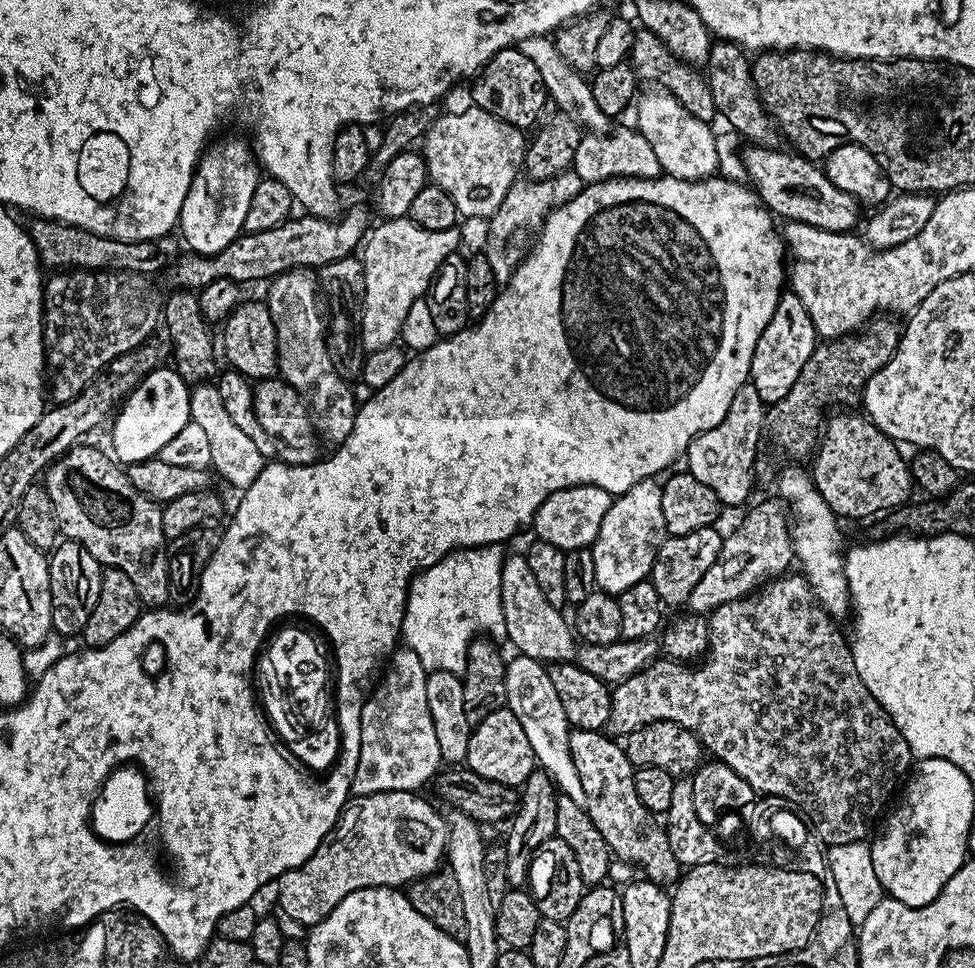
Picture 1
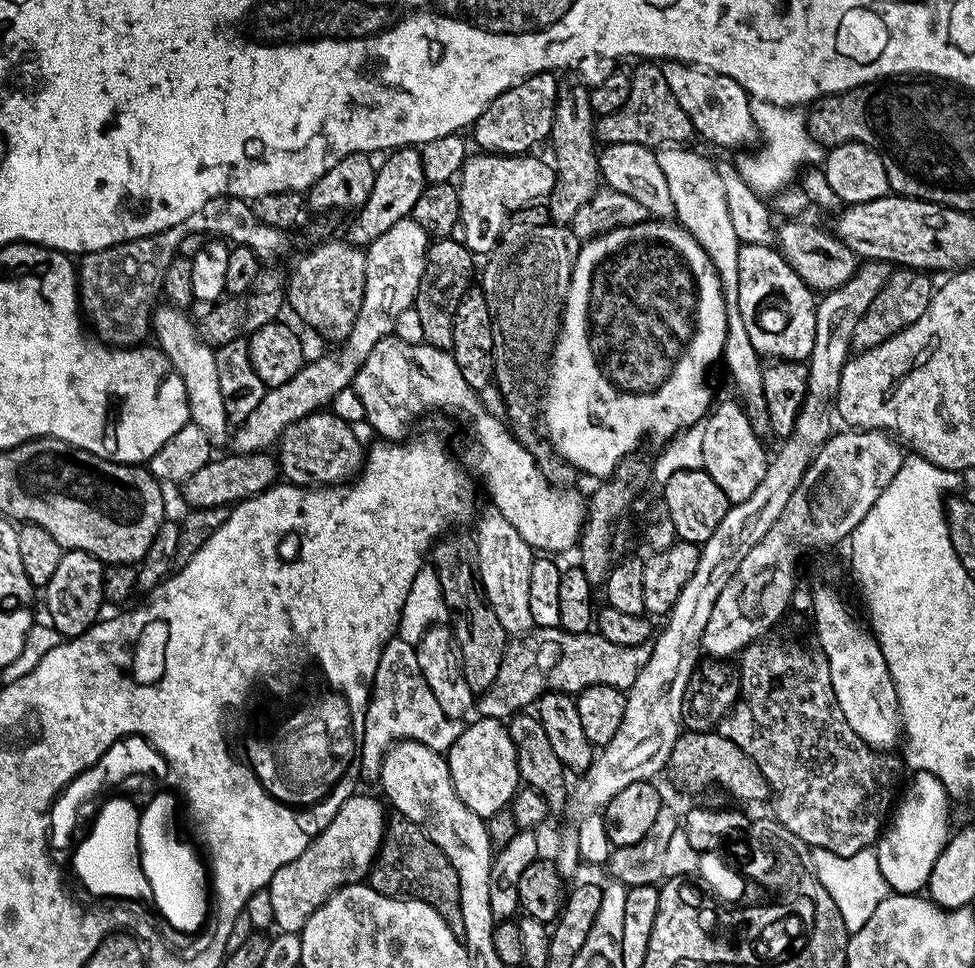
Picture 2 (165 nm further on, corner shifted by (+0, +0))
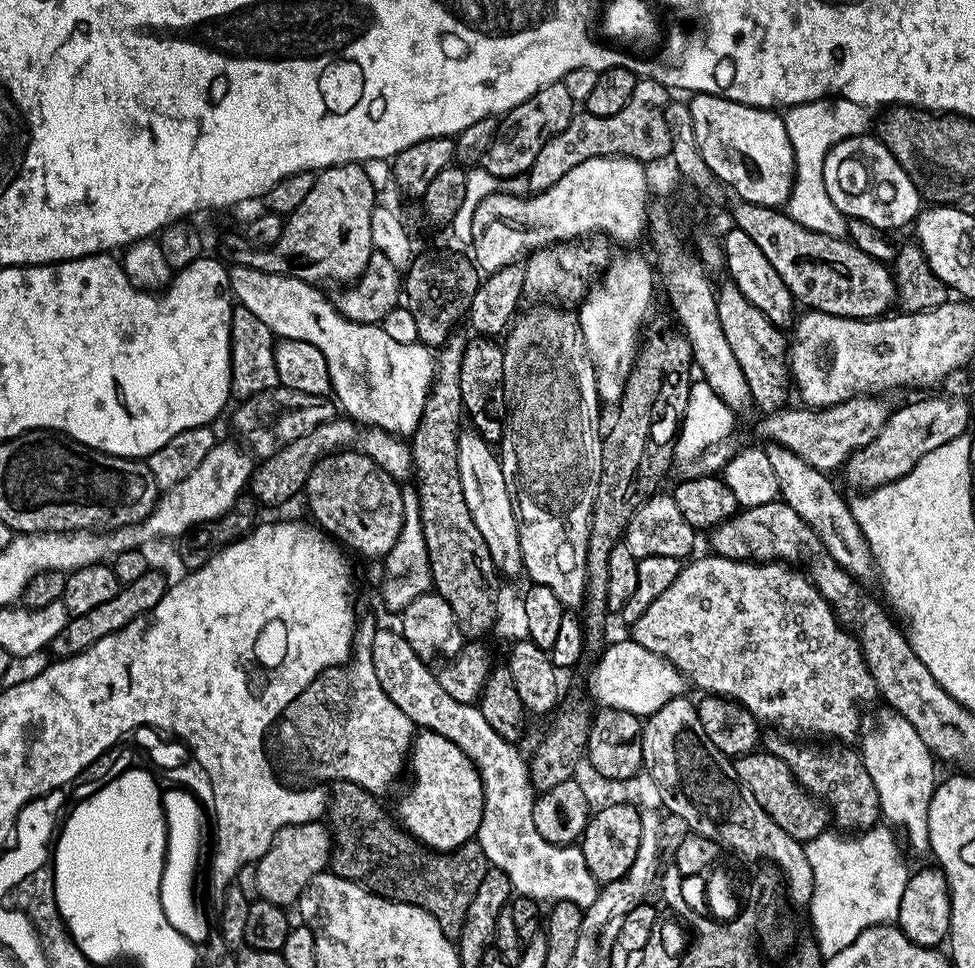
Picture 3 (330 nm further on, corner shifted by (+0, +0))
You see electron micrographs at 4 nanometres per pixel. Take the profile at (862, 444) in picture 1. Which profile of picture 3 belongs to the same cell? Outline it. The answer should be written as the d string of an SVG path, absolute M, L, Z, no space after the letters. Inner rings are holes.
M725 282L724 285L715 289L717 302L718 319L722 324L722 331L730 342L731 350L738 360L739 366L742 366L742 372L746 376L746 383L752 391L752 402L757 409L761 408L761 413L771 414L781 411L789 403L788 388L793 387L790 375L790 340L783 336L781 329L770 322L770 318L766 318L766 314L762 314L762 310L758 310L758 306L754 306L754 302L750 302L750 298L746 298L746 294L742 294L742 290L738 290L738 286L731 282Z

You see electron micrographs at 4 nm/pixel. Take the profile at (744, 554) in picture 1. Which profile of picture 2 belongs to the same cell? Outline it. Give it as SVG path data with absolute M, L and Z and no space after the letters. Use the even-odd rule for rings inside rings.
M533 627L509 643L508 648L504 651L502 666L498 666L498 678L494 678L494 682L487 690L479 693L474 704L475 711L481 717L489 716L495 720L507 721L517 712L525 711L529 706L535 705L543 692L579 694L582 689L595 684L627 690L630 686L634 686L634 678L638 678L638 674L642 674L642 666L646 666L649 651L648 644L618 646L614 642L606 642L606 638L602 638L600 633L595 630L566 632L561 627Z

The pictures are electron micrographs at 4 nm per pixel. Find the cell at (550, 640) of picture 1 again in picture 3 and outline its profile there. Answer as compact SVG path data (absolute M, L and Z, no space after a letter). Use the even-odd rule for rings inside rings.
M475 430L467 431L459 433L457 442L458 471L461 475L467 509L470 510L470 515L489 548L496 571L504 576L521 575L524 572L524 563L520 549L520 521L512 503L512 495L506 486L506 478L502 478L500 457L494 451L493 445L483 440Z

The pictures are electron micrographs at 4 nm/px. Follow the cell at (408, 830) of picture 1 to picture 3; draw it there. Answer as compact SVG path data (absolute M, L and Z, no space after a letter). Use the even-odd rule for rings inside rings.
M303 822L283 828L270 850L256 861L259 899L285 906L295 905L312 879L329 867L334 837L327 823Z

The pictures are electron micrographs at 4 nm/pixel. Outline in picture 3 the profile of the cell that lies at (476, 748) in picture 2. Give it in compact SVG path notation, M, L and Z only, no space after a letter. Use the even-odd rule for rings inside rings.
M417 731L411 741L410 768L412 766L412 789L400 800L399 823L409 836L419 840L433 852L452 852L467 840L476 839L476 831L486 810L484 803L484 780L476 769L476 763L465 754L450 738L437 732Z

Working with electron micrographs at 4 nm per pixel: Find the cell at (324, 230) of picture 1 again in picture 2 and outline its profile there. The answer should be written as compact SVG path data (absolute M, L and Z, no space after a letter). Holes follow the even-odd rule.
M409 146L389 151L383 169L376 172L374 190L370 198L351 217L352 225L346 233L348 243L357 246L370 245L378 238L382 238L382 234L386 234L386 230L390 230L394 222L409 219L414 210L414 202L418 202L425 183L419 147Z

